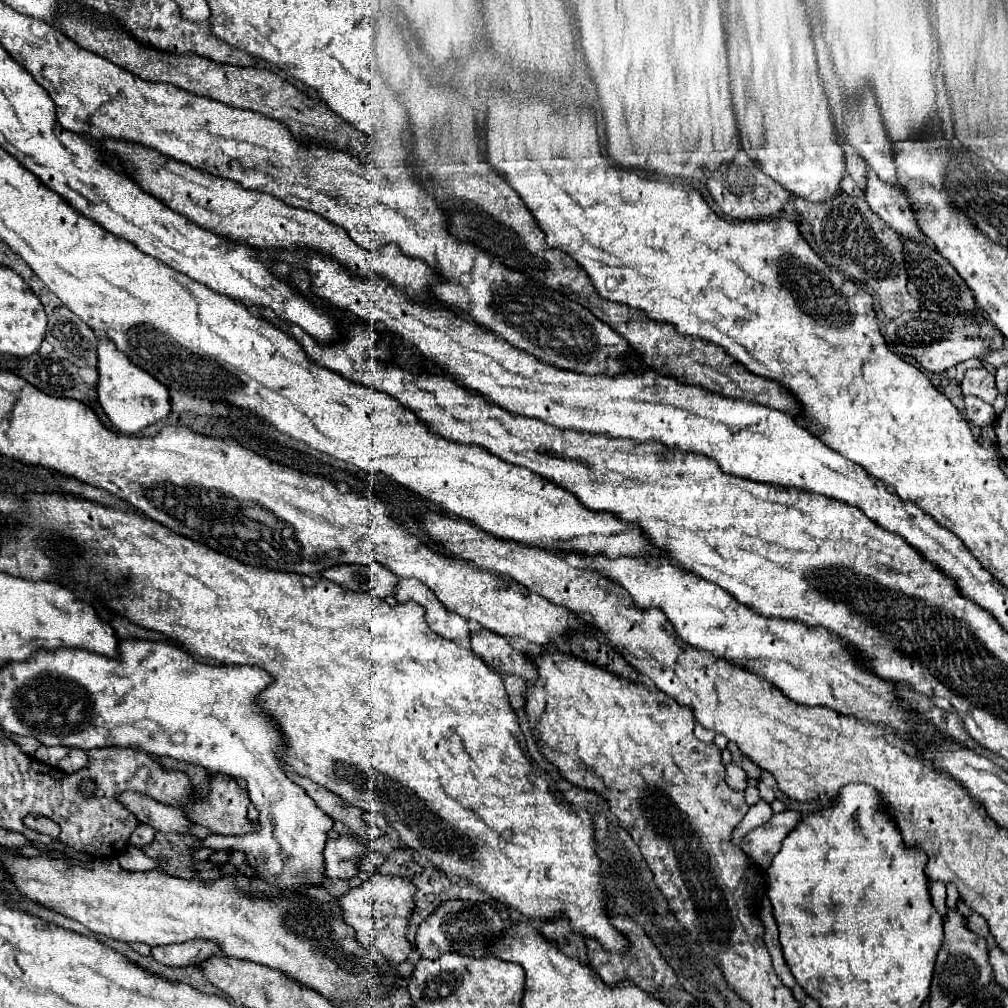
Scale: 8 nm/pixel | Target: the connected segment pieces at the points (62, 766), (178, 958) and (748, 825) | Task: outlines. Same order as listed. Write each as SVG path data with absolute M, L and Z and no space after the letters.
M71 749L70 753L60 760L57 767L66 774L75 773L84 768L89 762L86 752L82 749Z
M191 940L183 944L173 944L173 946L155 946L151 950L153 958L165 966L193 966L197 962L207 960L209 956L215 956L219 952L217 944L209 940Z
M759 800L757 804L753 804L753 806L749 808L749 812L745 814L743 822L735 828L735 832L733 832L733 842L735 842L735 844L741 842L741 838L743 838L749 830L765 824L771 816L773 816L773 810L771 810L771 806L769 806L765 800Z

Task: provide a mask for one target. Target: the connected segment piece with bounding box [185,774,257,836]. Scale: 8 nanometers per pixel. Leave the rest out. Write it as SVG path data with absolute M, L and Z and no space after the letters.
M215 774L211 778L211 794L209 794L209 798L207 800L197 800L195 804L187 804L185 812L187 812L187 816L195 824L205 826L205 828L213 830L215 834L223 834L223 836L225 834L235 834L235 836L241 836L241 834L257 830L257 822L251 822L247 818L247 806L249 806L247 790L241 790L231 776Z

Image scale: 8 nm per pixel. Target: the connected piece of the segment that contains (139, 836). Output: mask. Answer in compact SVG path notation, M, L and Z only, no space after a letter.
M139 824L137 828L135 828L135 832L133 832L133 836L131 836L131 844L133 846L137 846L137 848L143 848L143 846L149 846L151 842L153 842L153 838L155 838L155 832L153 832L153 828L149 828L149 826L145 826L145 824Z

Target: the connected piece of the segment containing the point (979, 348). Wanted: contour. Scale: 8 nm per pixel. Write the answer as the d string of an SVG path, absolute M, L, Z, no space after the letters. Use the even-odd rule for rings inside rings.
M909 312L901 314L897 320L887 324L887 336L891 344L897 348L897 354L913 356L925 370L929 372L947 372L955 368L959 362L969 358L983 358L989 350L1001 350L1005 344L1005 336L987 320L985 314L943 314L943 312ZM979 320L979 322L977 322Z

